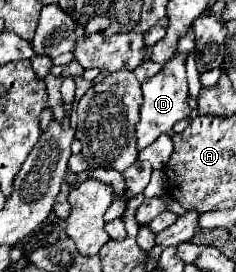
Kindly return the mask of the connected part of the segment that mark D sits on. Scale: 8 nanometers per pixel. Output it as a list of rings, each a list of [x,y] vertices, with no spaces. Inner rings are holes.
[[[175,54],[171,62],[167,62],[159,74],[153,78],[145,80],[141,84],[143,88],[143,106],[141,106],[141,120],[137,126],[137,144],[151,144],[157,134],[171,132],[173,126],[187,118],[191,108],[189,108],[189,88],[187,88],[187,74],[185,74],[185,60],[187,54]]]

